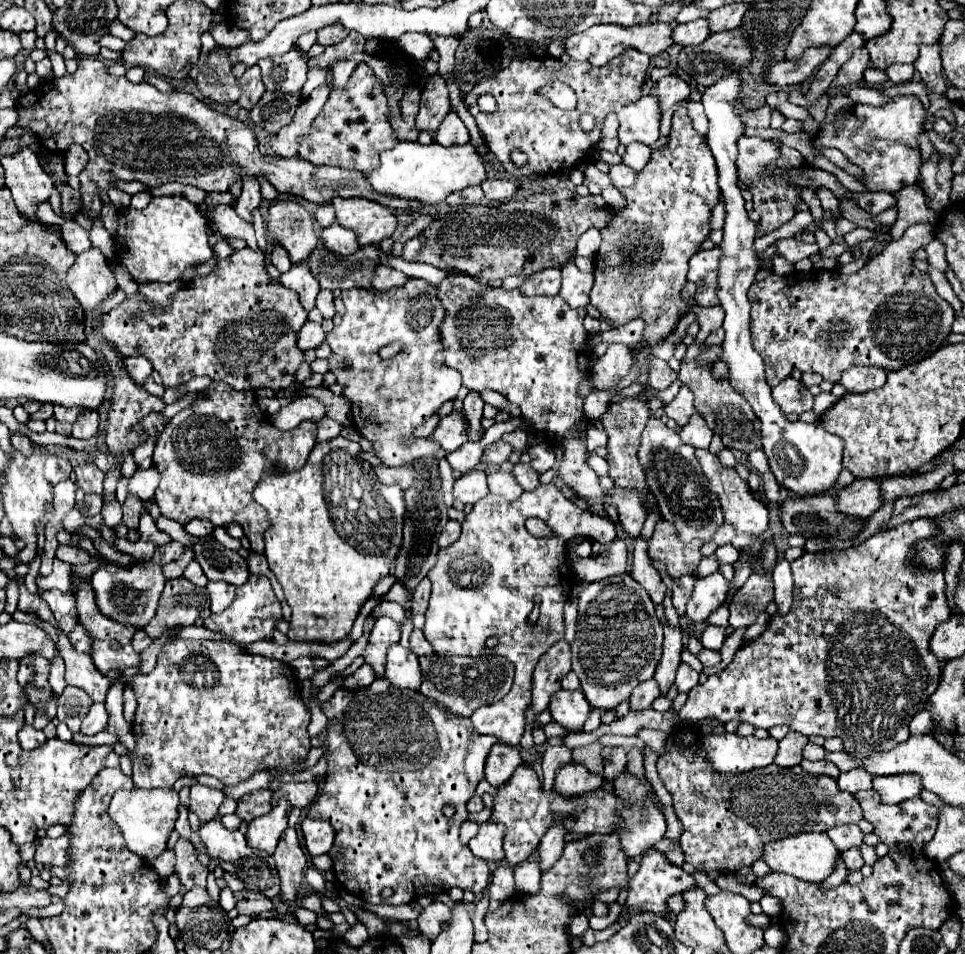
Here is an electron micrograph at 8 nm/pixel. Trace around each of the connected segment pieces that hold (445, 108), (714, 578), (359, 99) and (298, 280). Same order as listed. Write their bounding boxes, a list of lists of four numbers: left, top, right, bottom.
[[417,73,451,131],[687,571,729,623],[299,65,397,173],[279,257,321,311]]

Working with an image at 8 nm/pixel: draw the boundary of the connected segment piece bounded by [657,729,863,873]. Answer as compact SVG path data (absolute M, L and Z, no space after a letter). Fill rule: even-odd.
M681 729L677 731L677 733L673 733L673 747L657 761L657 771L659 771L659 777L661 777L661 781L663 781L663 785L667 787L667 791L671 793L671 797L673 797L673 809L675 809L675 813L679 815L679 819L681 819L681 823L683 823L683 833L681 833L681 849L683 849L683 853L685 853L685 861L687 863L691 863L691 865L695 865L697 869L701 869L701 871L711 871L711 869L715 869L715 871L719 871L719 873L723 873L723 871L737 871L737 869L741 869L743 865L751 865L755 859L761 859L761 847L763 847L763 843L767 843L767 841L775 841L775 839L783 839L783 837L789 837L789 835L797 835L797 833L807 833L807 831L827 831L827 829L831 829L831 827L835 827L835 825L845 825L845 823L859 823L861 819L863 819L863 811L861 811L861 807L855 803L855 797L851 795L851 793L845 793L845 791L841 791L839 787L837 787L837 783L835 783L835 779L833 777L829 777L829 775L811 775L811 773L807 773L807 771L803 771L799 765L795 765L795 767L789 767L789 769L783 769L783 767L777 767L777 765L767 765L767 767L761 767L761 769L753 769L753 771L747 771L747 773L743 773L743 775L721 775L721 773L717 773L717 771L713 771L713 767L705 761L705 759L701 759L701 757L697 757L693 751L695 751L695 747L697 747L697 741L695 741L695 745L691 745L689 749L685 749L683 753L679 753L679 743L681 743Z

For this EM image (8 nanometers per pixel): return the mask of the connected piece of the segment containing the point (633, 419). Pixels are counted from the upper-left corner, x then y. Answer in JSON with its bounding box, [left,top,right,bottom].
[599,397,649,493]

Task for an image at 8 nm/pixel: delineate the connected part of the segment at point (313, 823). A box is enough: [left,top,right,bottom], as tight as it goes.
[301,817,335,855]

